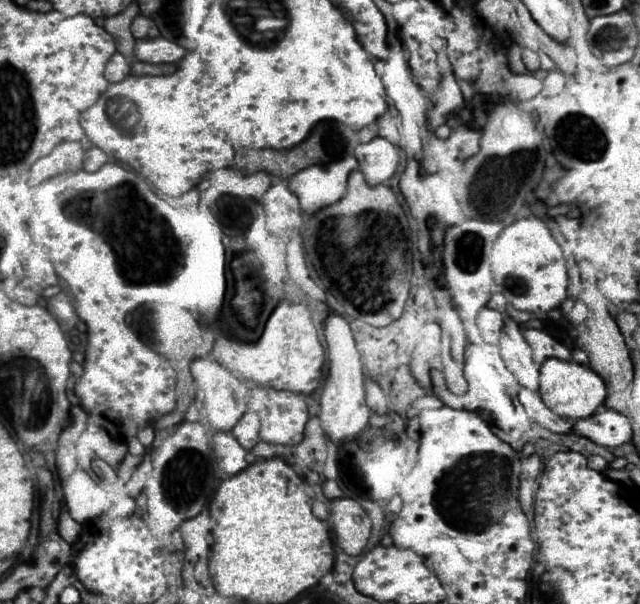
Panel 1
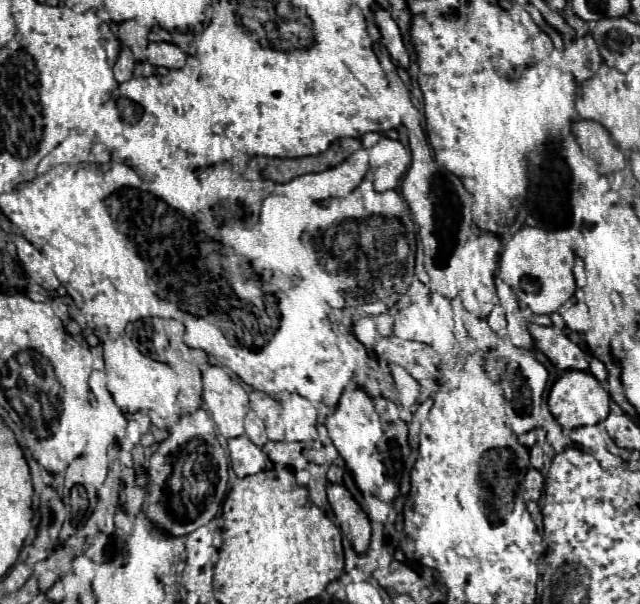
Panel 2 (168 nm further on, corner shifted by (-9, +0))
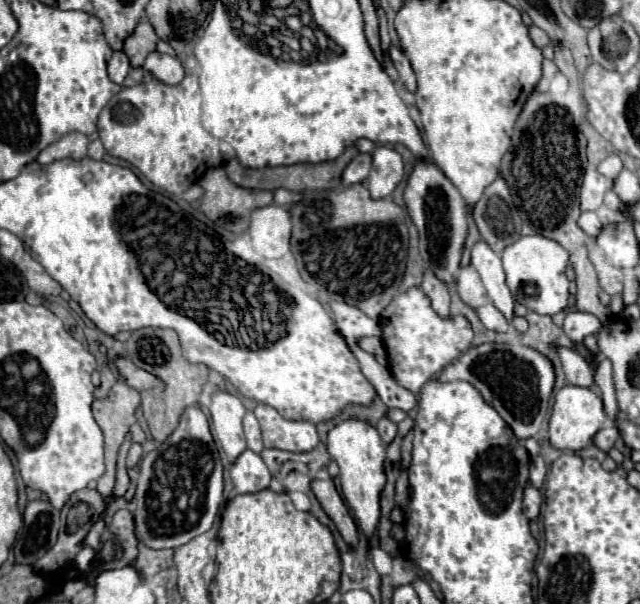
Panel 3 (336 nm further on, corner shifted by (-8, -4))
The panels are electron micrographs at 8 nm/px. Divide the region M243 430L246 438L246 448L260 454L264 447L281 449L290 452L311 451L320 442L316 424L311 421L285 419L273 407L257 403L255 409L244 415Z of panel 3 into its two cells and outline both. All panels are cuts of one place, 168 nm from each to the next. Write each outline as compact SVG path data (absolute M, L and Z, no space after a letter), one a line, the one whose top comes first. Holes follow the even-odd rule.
M257 403L251 411L259 422L265 448L306 452L320 442L316 424L311 421L285 419L273 407L263 403Z
M252 411L247 412L244 415L243 430L246 438L246 448L251 449L257 454L260 454L262 449L264 449L264 443L262 441L262 432L257 422L257 418L253 415Z

